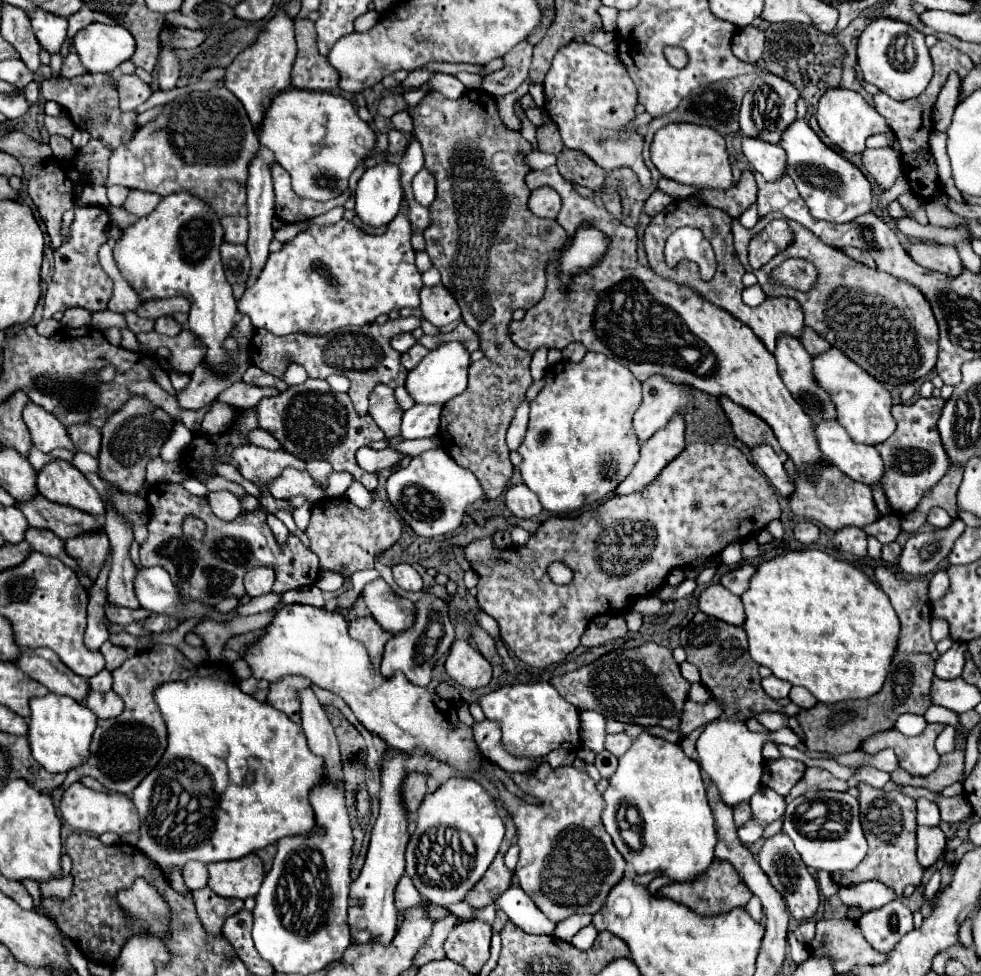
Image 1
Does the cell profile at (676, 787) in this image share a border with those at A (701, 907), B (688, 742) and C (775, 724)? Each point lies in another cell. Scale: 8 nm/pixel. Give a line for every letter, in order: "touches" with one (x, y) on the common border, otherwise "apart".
A: touches (703, 872)
B: touches (686, 753)
C: apart

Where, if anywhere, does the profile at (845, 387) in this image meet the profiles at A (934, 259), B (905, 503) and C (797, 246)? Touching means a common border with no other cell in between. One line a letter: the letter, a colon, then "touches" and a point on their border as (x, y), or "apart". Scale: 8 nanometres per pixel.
A: apart
B: touches (895, 428)
C: touches (857, 364)

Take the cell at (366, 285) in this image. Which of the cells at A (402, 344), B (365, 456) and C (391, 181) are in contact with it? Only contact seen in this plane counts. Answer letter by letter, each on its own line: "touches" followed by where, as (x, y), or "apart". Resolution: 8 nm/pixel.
A: apart
B: apart
C: touches (397, 212)

